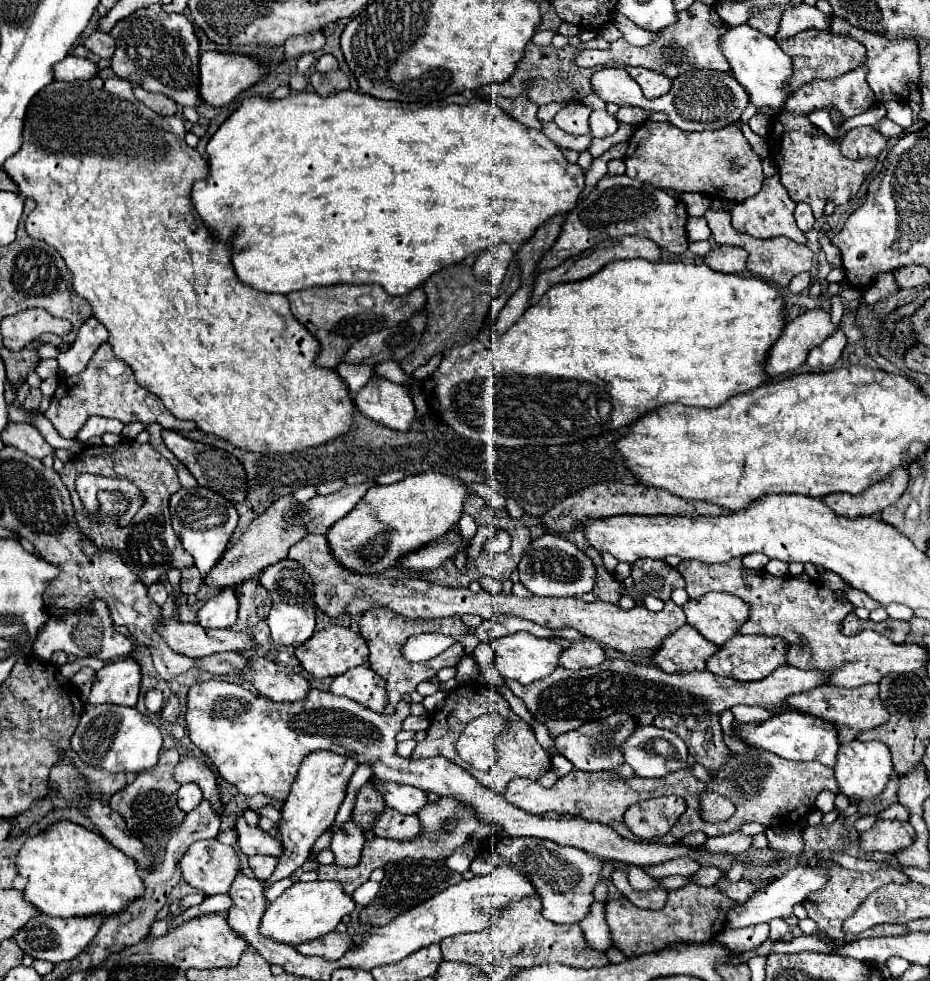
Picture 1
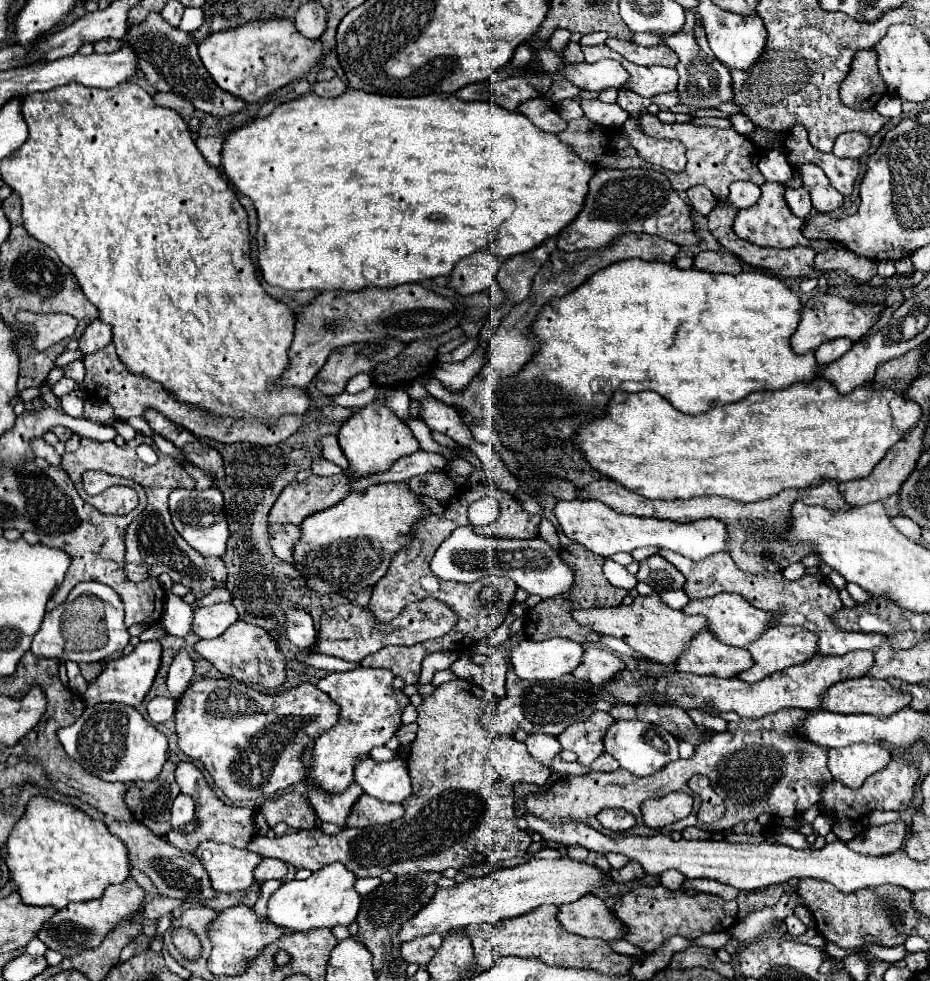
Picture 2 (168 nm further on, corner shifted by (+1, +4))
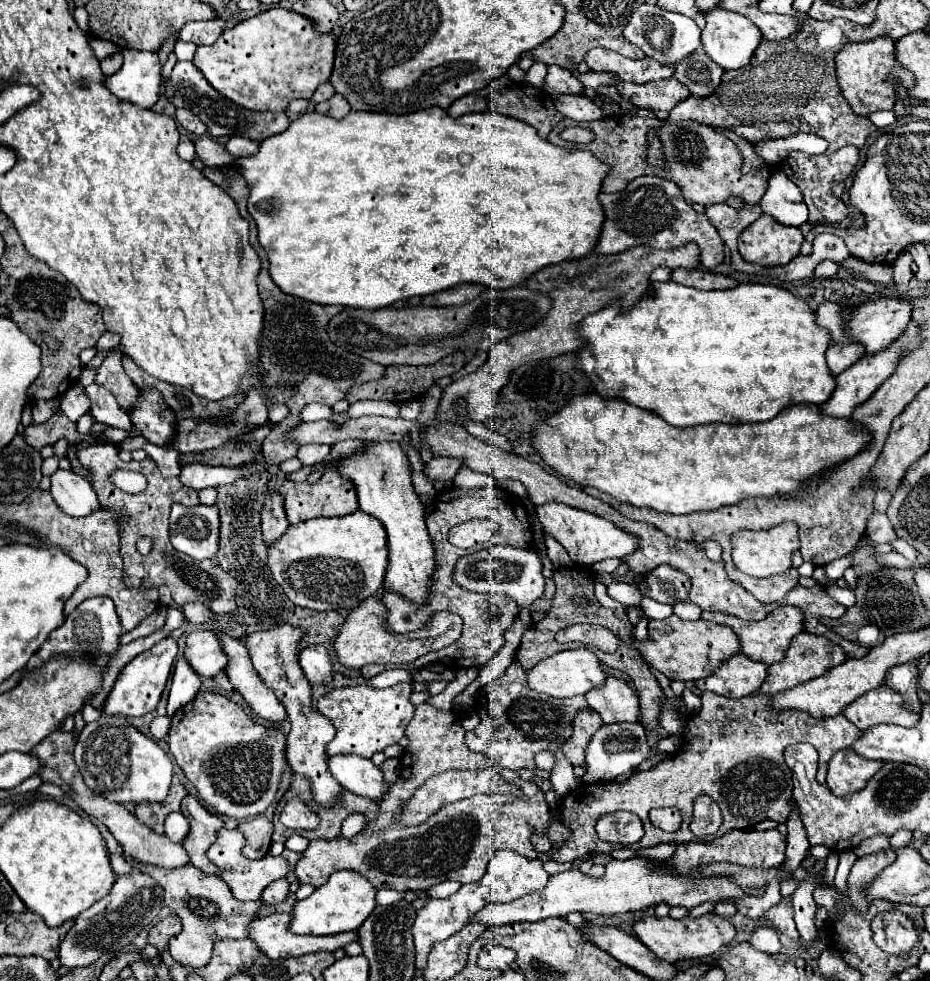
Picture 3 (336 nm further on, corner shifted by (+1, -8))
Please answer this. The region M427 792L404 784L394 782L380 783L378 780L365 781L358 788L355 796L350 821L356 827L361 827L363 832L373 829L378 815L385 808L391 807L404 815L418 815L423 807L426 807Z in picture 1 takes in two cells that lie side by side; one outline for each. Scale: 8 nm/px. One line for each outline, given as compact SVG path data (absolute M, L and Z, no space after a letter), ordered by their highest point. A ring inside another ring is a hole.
M372 779L372 784L378 792L381 792L387 807L393 808L404 815L418 815L428 803L427 792L404 784L394 782L380 783Z
M365 781L360 788L358 788L355 796L353 809L351 811L350 821L355 823L356 827L361 827L363 832L370 832L373 829L378 815L383 813L387 804L381 795L381 792L375 789L372 781Z

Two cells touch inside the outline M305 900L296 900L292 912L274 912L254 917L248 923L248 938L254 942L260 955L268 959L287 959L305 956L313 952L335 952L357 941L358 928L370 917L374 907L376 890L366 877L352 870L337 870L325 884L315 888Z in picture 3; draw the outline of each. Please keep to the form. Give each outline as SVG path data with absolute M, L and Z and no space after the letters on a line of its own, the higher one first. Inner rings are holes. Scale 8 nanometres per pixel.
M337 870L325 884L315 888L305 900L296 900L292 906L289 932L298 935L341 935L343 932L357 931L370 917L374 907L376 890L366 877L352 870Z
M274 912L267 916L254 917L254 919L248 923L248 938L251 942L254 942L257 951L260 955L268 959L287 959L297 956L305 956L313 952L328 951L335 952L338 949L345 948L350 942L357 941L357 931L343 932L341 935L298 935L289 932L288 926L291 916L285 912Z

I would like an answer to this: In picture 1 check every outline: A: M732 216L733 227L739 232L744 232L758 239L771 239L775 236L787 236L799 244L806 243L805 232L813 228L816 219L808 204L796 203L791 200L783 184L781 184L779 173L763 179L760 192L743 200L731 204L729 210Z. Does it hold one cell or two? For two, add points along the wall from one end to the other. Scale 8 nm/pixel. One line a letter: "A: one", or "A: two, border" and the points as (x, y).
A: two, border (796, 203), (793, 210), (795, 223), (804, 233)

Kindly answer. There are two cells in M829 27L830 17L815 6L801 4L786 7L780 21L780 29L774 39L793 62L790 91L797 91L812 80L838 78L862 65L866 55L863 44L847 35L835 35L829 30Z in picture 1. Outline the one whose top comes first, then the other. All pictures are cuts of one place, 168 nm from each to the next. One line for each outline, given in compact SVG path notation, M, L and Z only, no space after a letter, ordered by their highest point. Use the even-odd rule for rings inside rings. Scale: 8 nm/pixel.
M801 4L800 6L788 5L783 12L780 29L774 39L781 43L802 30L817 29L827 30L830 27L830 17L818 10L815 6Z
M829 29L802 30L792 38L778 43L778 46L787 56L790 56L793 62L793 74L789 85L792 92L799 90L801 86L812 80L838 78L862 65L866 55L866 49L861 42L855 41L847 35L835 35Z

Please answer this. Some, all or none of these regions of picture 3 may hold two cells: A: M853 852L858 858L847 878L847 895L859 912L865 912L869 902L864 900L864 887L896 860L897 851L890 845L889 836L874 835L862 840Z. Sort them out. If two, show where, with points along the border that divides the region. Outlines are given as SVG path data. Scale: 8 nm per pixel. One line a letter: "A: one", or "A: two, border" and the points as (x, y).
A: two, border (890, 846), (874, 851), (858, 857)

